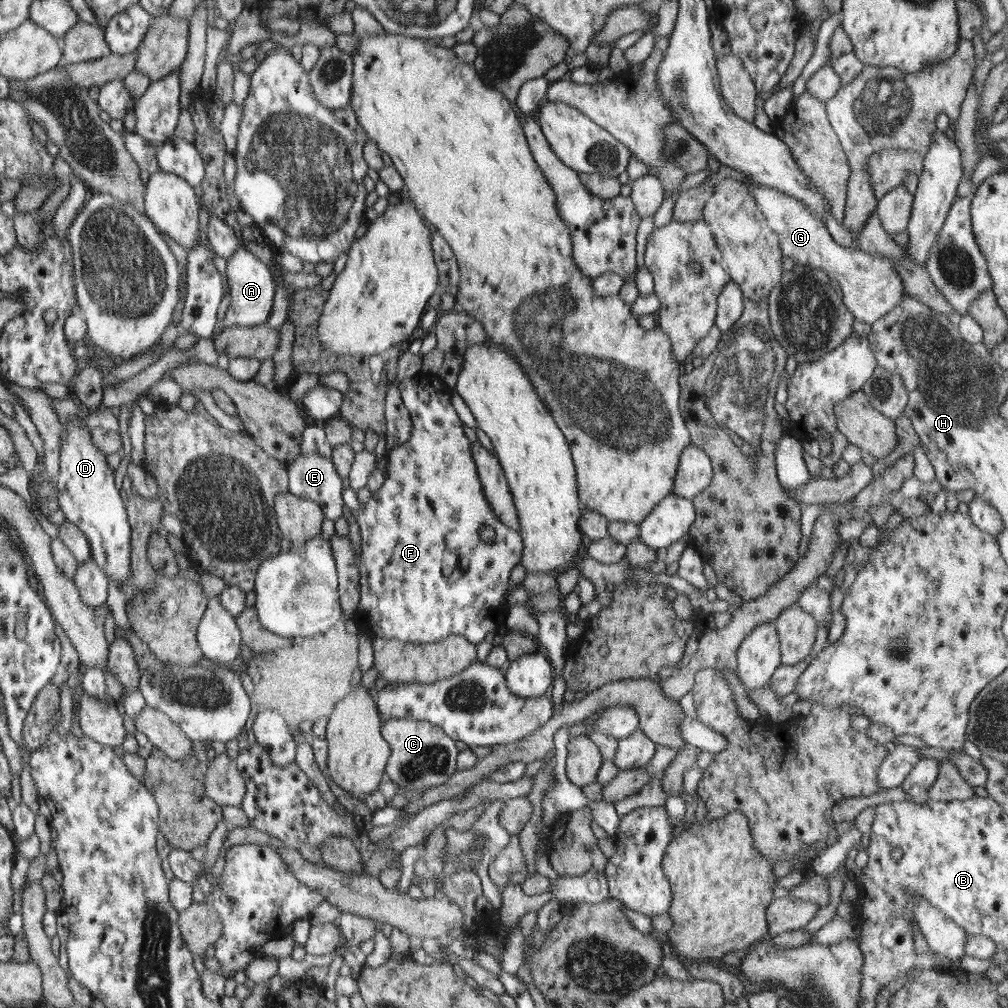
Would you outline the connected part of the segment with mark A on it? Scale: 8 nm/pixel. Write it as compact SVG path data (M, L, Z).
M241 246L233 255L226 259L226 278L230 284L231 307L223 320L219 321L219 328L215 329L213 336L229 326L256 326L269 320L271 311L275 306L277 284L275 278L264 262Z

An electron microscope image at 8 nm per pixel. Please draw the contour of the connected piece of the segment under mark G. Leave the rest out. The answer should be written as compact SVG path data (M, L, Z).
M753 179L746 181L745 186L761 208L767 223L778 233L779 245L787 261L809 264L810 267L826 272L830 279L837 280L843 292L843 303L855 318L874 324L907 297L903 280L893 269L891 258L868 254L858 246L842 247L832 239L824 223L815 218L801 200L781 190L765 187Z

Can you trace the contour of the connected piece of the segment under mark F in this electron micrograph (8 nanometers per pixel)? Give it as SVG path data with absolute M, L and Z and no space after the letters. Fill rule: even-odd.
M419 372L419 373L417 373L417 374L416 374L416 375L415 375L415 376L414 376L414 377L412 377L412 378L411 378L411 379L403 379L403 380L402 380L402 381L400 381L400 382L399 382L399 384L398 384L398 385L397 385L397 387L398 387L398 388L399 388L399 392L400 392L400 396L401 396L401 400L402 400L402 402L403 402L403 404L404 404L404 406L405 406L405 408L406 408L406 409L407 409L407 410L408 410L408 413L409 413L409 416L410 416L410 418L411 418L411 419L412 419L412 433L410 433L410 439L408 439L408 441L407 441L407 442L404 442L404 444L400 444L400 446L396 446L396 448L392 448L392 450L390 450L390 451L387 451L387 452L386 452L386 455L387 455L387 459L388 459L388 464L387 464L387 467L386 467L386 472L385 472L385 481L384 481L384 482L383 482L383 483L382 483L382 486L381 486L381 487L380 487L380 488L378 488L378 490L375 490L375 491L374 491L374 492L373 492L373 493L372 493L372 497L371 497L371 498L370 498L370 500L368 500L368 502L366 502L366 504L364 504L364 506L363 506L363 507L360 507L360 508L358 508L358 505L357 505L357 498L356 498L356 497L355 497L355 494L356 494L356 492L354 492L354 491L353 491L353 490L352 490L352 489L351 489L351 488L350 488L350 487L348 487L348 488L346 488L346 489L343 489L343 502L344 502L344 503L345 503L345 505L346 505L346 508L347 508L347 507L348 507L348 508L349 508L349 509L350 509L350 513L352 513L352 517L354 517L354 518L355 518L355 521L356 521L356 522L357 522L357 523L358 523L358 526L359 526L359 527L360 527L360 534L361 534L361 549L362 549L362 553L361 553L361 560L360 560L360 567L359 567L359 575L360 575L360 576L361 576L361 577L360 577L360 580L359 580L359 581L360 581L360 584L361 584L361 589L360 589L360 600L359 600L359 606L358 606L358 608L357 608L357 609L358 609L358 610L360 610L360 618L362 618L362 620L364 620L364 626L366 626L366 628L368 628L368 630L370 630L370 632L372 632L372 634L374 634L374 635L375 635L375 636L376 636L376 637L380 637L380 638L394 638L394 639L395 639L395 640L398 640L398 641L401 641L401 642L404 642L404 643L422 643L422 644L424 644L424 643L438 643L438 641L442 641L442 640L443 640L443 639L446 639L446 638L449 638L449 636L450 636L450 635L454 635L454 634L458 634L458 635L460 635L460 636L462 636L462 635L464 635L464 636L465 636L465 637L466 637L466 638L467 638L467 640L468 640L468 641L470 641L470 642L473 642L473 644L478 644L478 645L479 645L479 644L480 644L480 643L482 643L482 641L484 641L484 640L485 640L485 639L484 639L484 638L486 638L486 636L488 636L488 632L492 632L492 630L495 630L495 631L498 631L498 630L500 630L500 628L503 628L503 627L501 627L501 626L499 626L499 629L497 629L497 628L496 628L496 620L498 620L498 618L496 618L496 616L498 616L498 612L496 612L496 610L498 610L498 608L500 608L500 606L504 606L504 594L506 594L506 590L508 590L508 578L510 578L510 572L512 572L512 568L514 568L514 566L516 566L516 564L518 564L518 563L520 563L520 562L521 562L521 558L522 558L522 553L523 553L523 551L524 551L524 550L525 550L525 545L524 545L524 541L523 541L523 540L522 540L522 537L521 537L521 534L520 534L520 533L519 533L519 532L518 532L518 531L515 531L515 530L514 530L514 529L511 529L511 528L510 528L510 527L507 527L507 526L506 526L506 524L504 524L504 523L503 523L503 522L502 522L502 520L500 520L500 519L499 519L499 518L498 518L498 517L497 517L497 516L496 516L496 513L494 513L494 512L493 512L493 510L492 510L492 509L491 509L491 508L490 508L490 505L489 505L489 502L488 502L488 501L487 501L487 500L486 500L486 497L485 497L485 492L484 492L484 491L483 491L483 484L482 484L482 483L481 483L481 477L480 477L480 476L479 476L479 472L476 472L476 466L474 466L474 461L475 461L475 460L474 460L474 459L473 459L473 454L470 454L470 440L468 440L468 438L466 438L466 434L464 434L464 430L462 430L462 422L460 422L460 418L458 418L458 414L456 414L456 410L454 410L454 408L452 408L452 404L450 404L450 392L452 392L452 389L450 389L450 390L448 390L448 386L446 386L446 383L445 383L445 382L444 382L444 381L442 381L442 380L441 380L441 378L440 378L440 377L438 377L438 376L437 376L437 374L434 374L434 373L425 373L425 372ZM483 526L492 526L492 528L494 528L494 529L495 529L495 531L496 531L496 539L494 539L494 541L493 541L493 542L492 542L492 543L484 543L484 541L482 541L482 539L480 539L480 535L479 535L479 531L478 531L478 530L479 530L479 529L480 529L480 528L481 528L481 527L483 527Z

